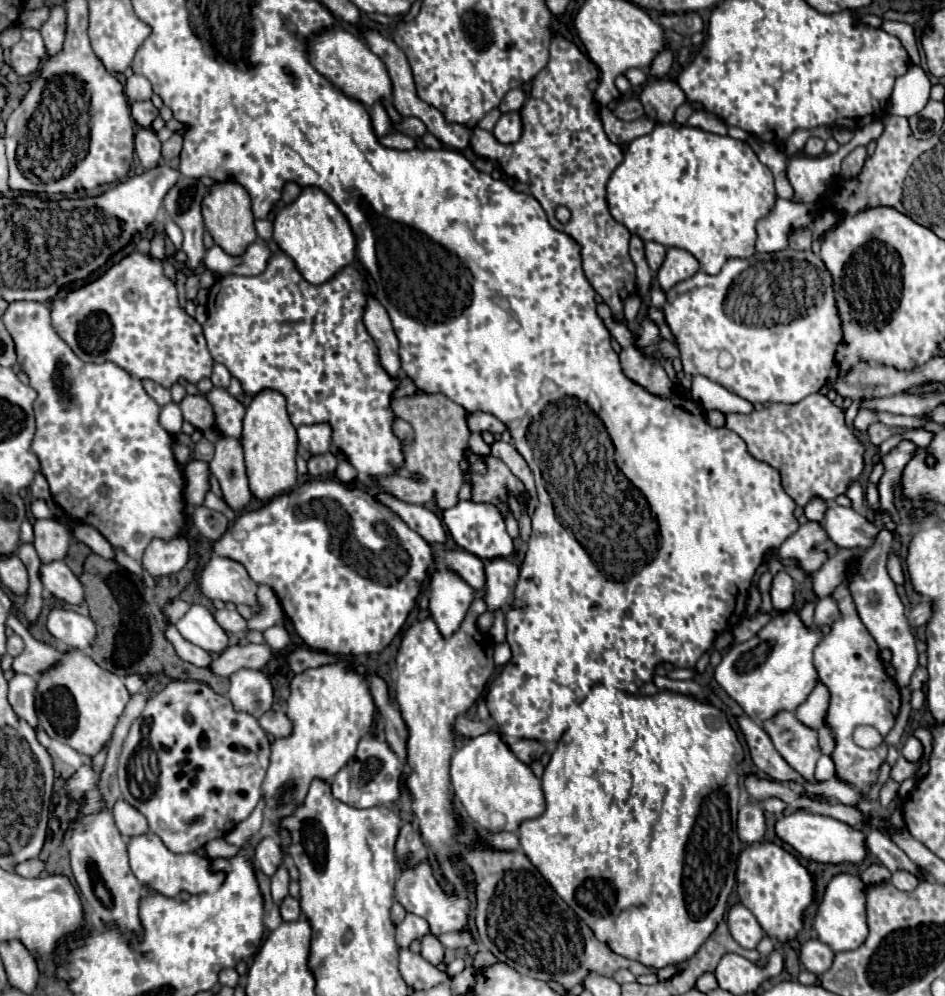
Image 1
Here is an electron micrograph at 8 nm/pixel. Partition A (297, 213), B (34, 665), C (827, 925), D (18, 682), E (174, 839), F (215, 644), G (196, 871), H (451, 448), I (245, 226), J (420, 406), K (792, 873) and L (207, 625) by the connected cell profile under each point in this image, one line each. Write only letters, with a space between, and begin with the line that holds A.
A
B
C
D
E
F L
G
H J
I
K

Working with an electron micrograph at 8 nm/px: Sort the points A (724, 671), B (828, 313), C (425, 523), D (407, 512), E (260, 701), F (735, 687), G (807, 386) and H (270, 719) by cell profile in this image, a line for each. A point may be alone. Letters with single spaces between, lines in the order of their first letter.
A F
B G
C D
E
H

